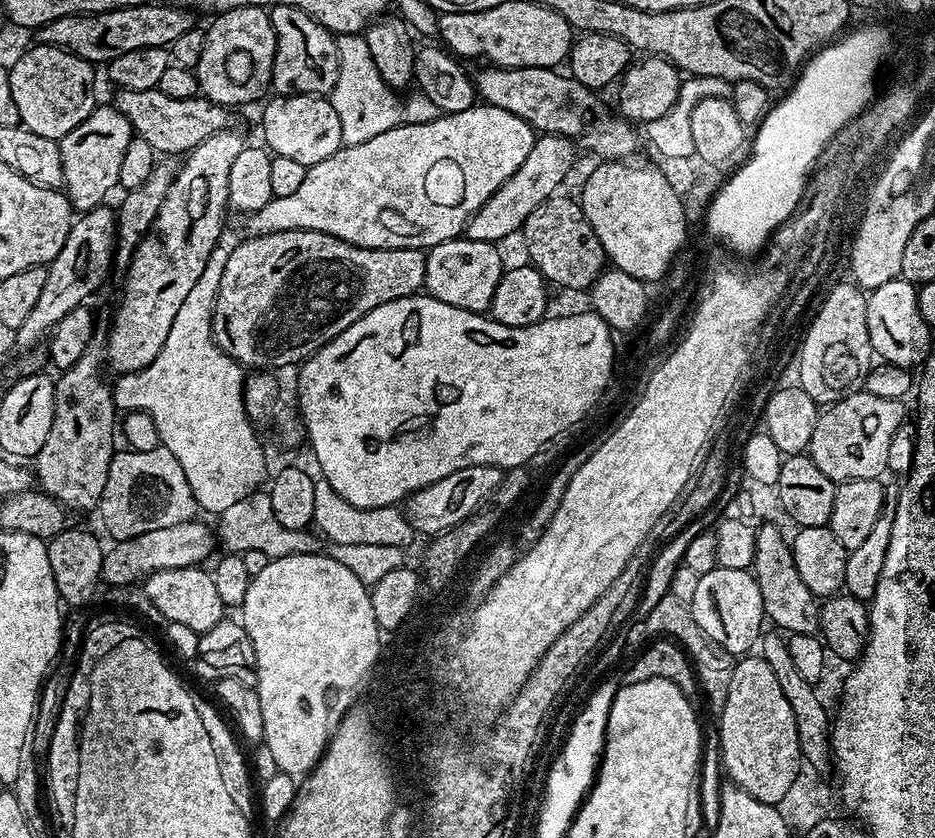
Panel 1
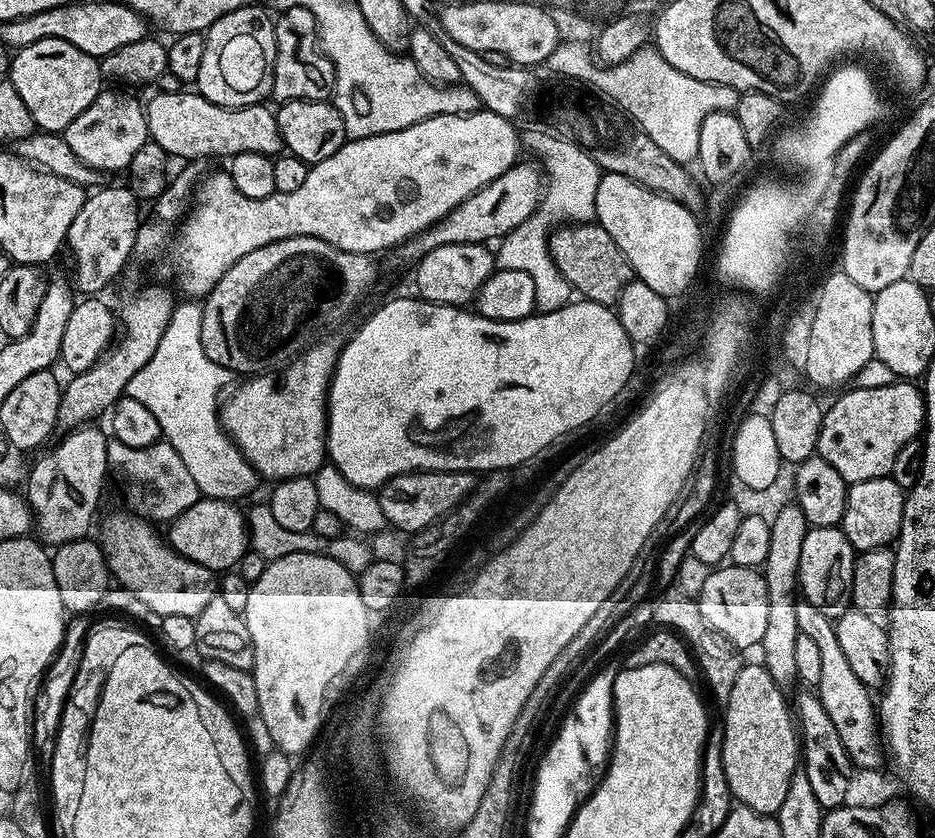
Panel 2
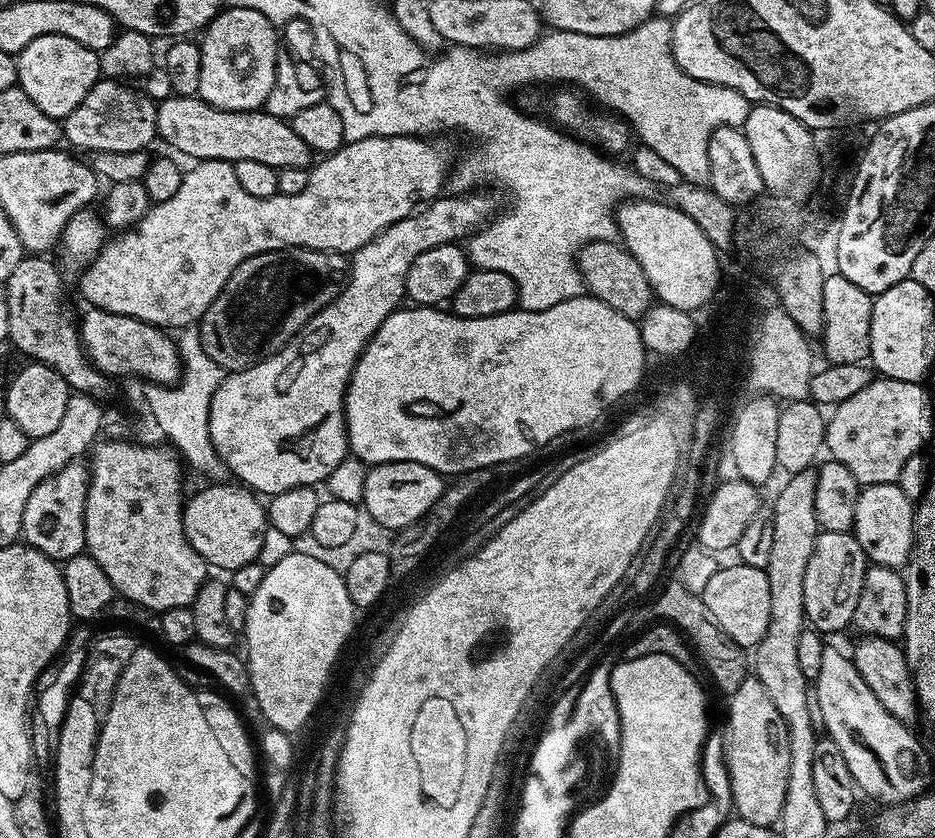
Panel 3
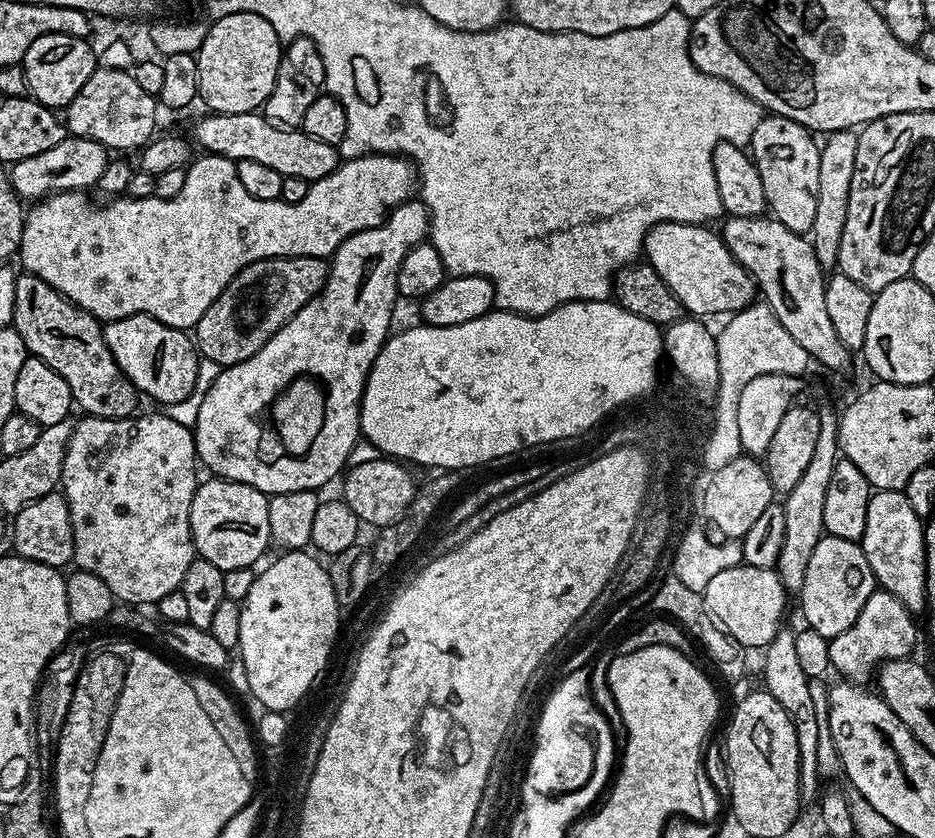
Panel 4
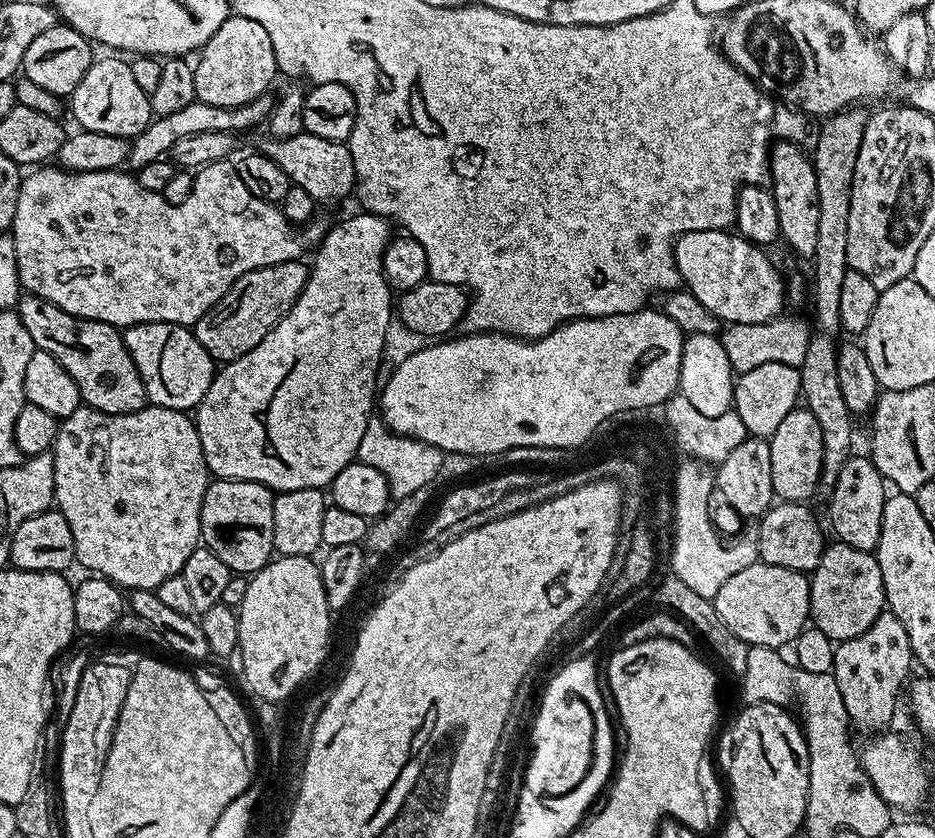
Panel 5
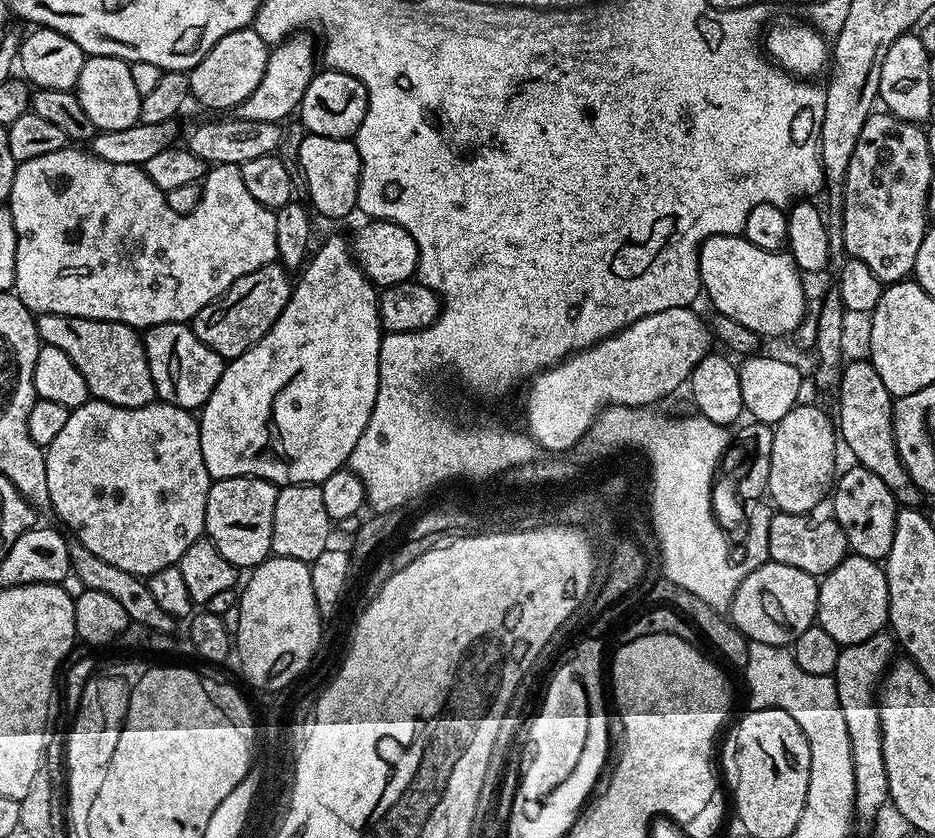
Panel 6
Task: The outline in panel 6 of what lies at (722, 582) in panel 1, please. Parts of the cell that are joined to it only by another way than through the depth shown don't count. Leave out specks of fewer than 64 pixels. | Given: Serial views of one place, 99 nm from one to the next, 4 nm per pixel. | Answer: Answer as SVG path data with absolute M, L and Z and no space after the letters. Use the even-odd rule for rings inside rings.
M765 562L759 564L738 586L732 599L730 619L732 625L753 644L779 648L792 646L807 628L816 624L819 593L817 577L806 574L806 570Z

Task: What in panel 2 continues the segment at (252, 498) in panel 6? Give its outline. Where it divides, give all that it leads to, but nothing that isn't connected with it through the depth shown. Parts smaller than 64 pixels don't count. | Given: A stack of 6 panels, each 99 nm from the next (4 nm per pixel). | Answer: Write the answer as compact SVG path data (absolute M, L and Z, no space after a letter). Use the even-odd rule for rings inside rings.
M201 498L167 525L166 539L175 552L206 566L214 574L235 569L250 548L248 521L245 513L236 508L239 507L230 500Z

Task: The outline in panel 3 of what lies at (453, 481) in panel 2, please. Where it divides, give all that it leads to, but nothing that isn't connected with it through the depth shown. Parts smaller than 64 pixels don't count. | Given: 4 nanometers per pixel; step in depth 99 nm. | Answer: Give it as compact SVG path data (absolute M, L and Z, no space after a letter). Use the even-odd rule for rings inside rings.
M386 462L373 464L365 471L358 496L363 511L368 512L370 517L391 530L399 530L422 519L430 506L442 498L445 487L445 477L430 466L422 466L422 462Z

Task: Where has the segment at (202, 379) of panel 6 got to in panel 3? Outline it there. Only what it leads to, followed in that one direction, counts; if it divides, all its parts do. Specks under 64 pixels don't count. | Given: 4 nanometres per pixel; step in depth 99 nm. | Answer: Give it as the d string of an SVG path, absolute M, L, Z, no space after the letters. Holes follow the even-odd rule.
M89 307L84 317L79 317L80 340L88 361L109 378L140 377L148 384L172 386L182 375L180 349L167 331L147 324L138 318L107 312L101 308Z

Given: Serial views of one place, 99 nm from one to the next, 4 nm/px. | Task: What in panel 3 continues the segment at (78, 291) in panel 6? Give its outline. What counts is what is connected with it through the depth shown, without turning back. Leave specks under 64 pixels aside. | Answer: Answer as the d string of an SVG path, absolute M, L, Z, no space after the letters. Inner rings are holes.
M371 136L361 140L347 141L339 148L337 152L325 155L320 165L308 173L308 185L306 190L300 191L299 194L290 194L289 196L275 195L270 198L254 198L238 183L238 174L234 174L234 163L230 160L201 160L193 163L192 169L187 169L182 178L182 186L178 186L178 191L171 198L166 198L166 202L161 204L152 204L148 213L144 215L132 227L126 228L115 233L116 236L107 241L104 247L100 249L88 265L79 273L80 292L89 301L87 302L93 308L101 308L114 314L122 314L130 318L138 318L147 324L154 324L158 328L165 330L183 330L189 326L195 325L204 317L206 310L210 310L210 302L218 298L222 286L246 262L246 258L254 258L258 254L267 252L277 252L283 248L313 248L323 252L342 252L351 254L357 252L366 242L370 242L382 230L394 226L402 218L406 218L410 213L417 211L421 206L437 199L445 191L446 181L450 176L450 160L448 164L448 152L440 144L431 144L431 139L421 138L418 136Z

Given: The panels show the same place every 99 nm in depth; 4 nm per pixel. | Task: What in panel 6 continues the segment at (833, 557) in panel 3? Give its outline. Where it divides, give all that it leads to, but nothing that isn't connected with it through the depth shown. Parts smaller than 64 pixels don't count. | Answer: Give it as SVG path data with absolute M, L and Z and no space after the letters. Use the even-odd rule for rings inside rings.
M849 554L819 581L816 624L841 646L866 642L874 634L885 631L888 624L888 583L883 567L877 561Z

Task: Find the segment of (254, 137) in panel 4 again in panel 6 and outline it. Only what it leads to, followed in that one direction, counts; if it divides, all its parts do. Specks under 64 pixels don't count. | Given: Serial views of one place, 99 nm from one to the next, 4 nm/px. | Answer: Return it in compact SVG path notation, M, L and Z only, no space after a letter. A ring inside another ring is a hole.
M305 135L298 150L298 163L304 176L307 203L317 213L340 220L357 211L358 182L360 181L360 155L351 139L339 140L325 136Z

